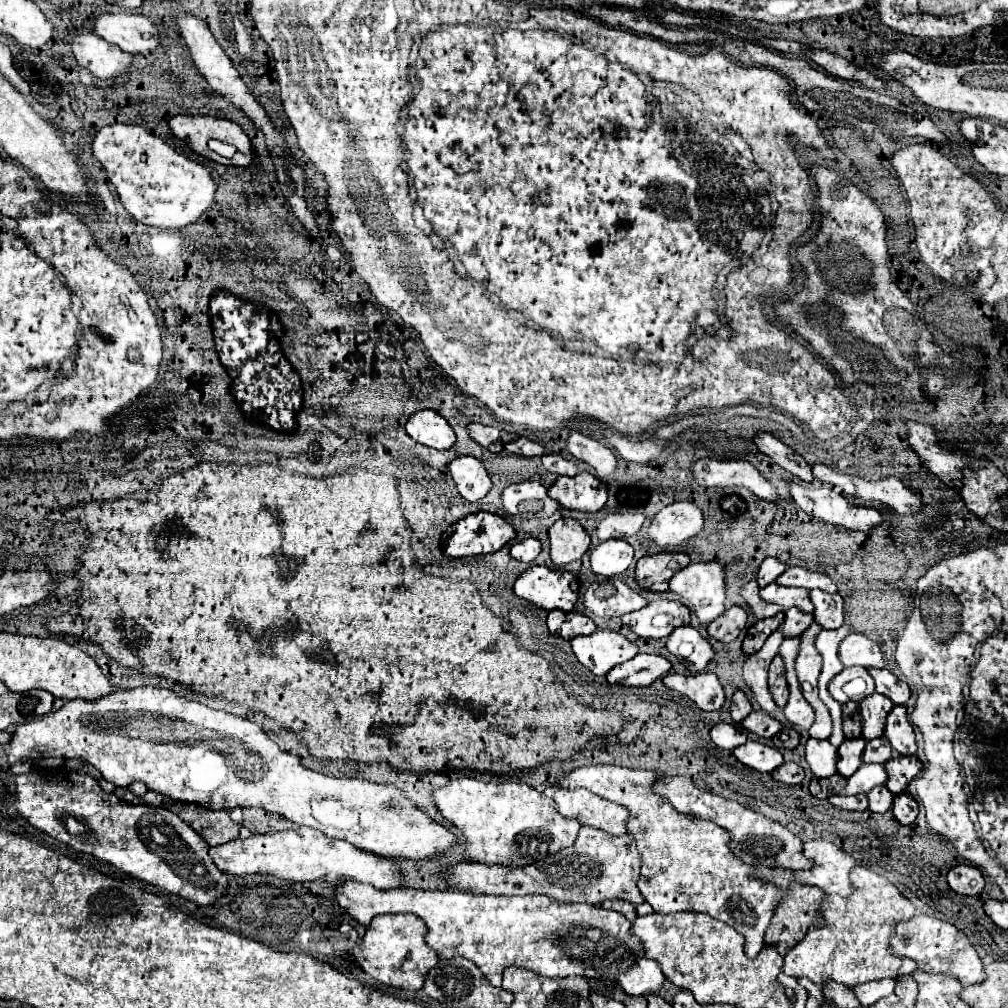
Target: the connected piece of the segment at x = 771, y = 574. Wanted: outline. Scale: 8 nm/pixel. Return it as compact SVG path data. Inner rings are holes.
M767 557L761 567L759 567L759 573L757 573L757 583L759 587L765 587L769 583L775 581L775 577L779 577L783 571L787 569L787 565L783 561L779 561L777 557Z

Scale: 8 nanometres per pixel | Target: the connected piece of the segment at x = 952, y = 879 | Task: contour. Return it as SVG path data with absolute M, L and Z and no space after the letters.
M957 865L947 873L949 887L961 895L981 895L985 887L983 873L973 865Z

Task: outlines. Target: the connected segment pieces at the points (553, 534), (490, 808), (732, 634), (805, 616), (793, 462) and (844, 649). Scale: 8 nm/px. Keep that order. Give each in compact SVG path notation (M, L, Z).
M559 519L549 529L551 559L557 565L577 561L589 549L589 533L575 519Z
M453 779L449 785L433 791L433 799L437 809L441 809L443 817L455 823L457 829L467 839L467 855L483 865L531 865L541 857L553 855L575 843L581 823L577 819L563 817L551 803L551 797L543 791L537 791L525 783L507 781L507 783L483 783L479 779Z
M733 605L721 617L717 617L715 621L709 623L707 633L709 633L709 637L713 637L717 641L729 643L729 641L737 639L737 635L745 627L745 621L747 621L747 611L739 605Z
M791 607L785 611L783 621L783 635L785 637L797 637L801 635L809 625L813 623L813 613L803 613L797 607Z
M757 431L753 437L753 443L759 451L769 455L777 465L787 469L793 477L799 477L805 483L813 481L811 467L805 463L805 459L799 453L795 453L791 447L787 447L781 439L777 439L773 433Z
M863 633L847 635L841 641L839 657L841 657L841 663L845 667L851 667L851 665L877 667L877 669L885 667L885 659L883 659L881 647L875 641L871 641L867 635L863 635Z

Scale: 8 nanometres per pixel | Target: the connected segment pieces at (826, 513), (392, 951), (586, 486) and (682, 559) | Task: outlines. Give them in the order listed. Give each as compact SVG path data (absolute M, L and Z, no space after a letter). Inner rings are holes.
M789 483L789 493L807 515L851 531L871 531L883 521L877 509L859 507L833 489L809 489L807 485Z
M417 915L375 917L367 927L361 943L355 945L353 955L361 965L361 969L371 977L375 977L377 981L391 987L417 991L423 987L429 969L435 967L439 961L437 953L425 943L425 935L427 927L425 923L421 923Z
M587 471L575 477L563 475L549 487L549 497L565 509L599 511L607 501L607 483Z
M657 553L657 555L645 555L637 561L635 575L643 589L649 591L667 591L669 579L675 575L675 571L667 569L667 563L675 559L679 563L677 569L683 569L689 565L689 555L685 553Z

